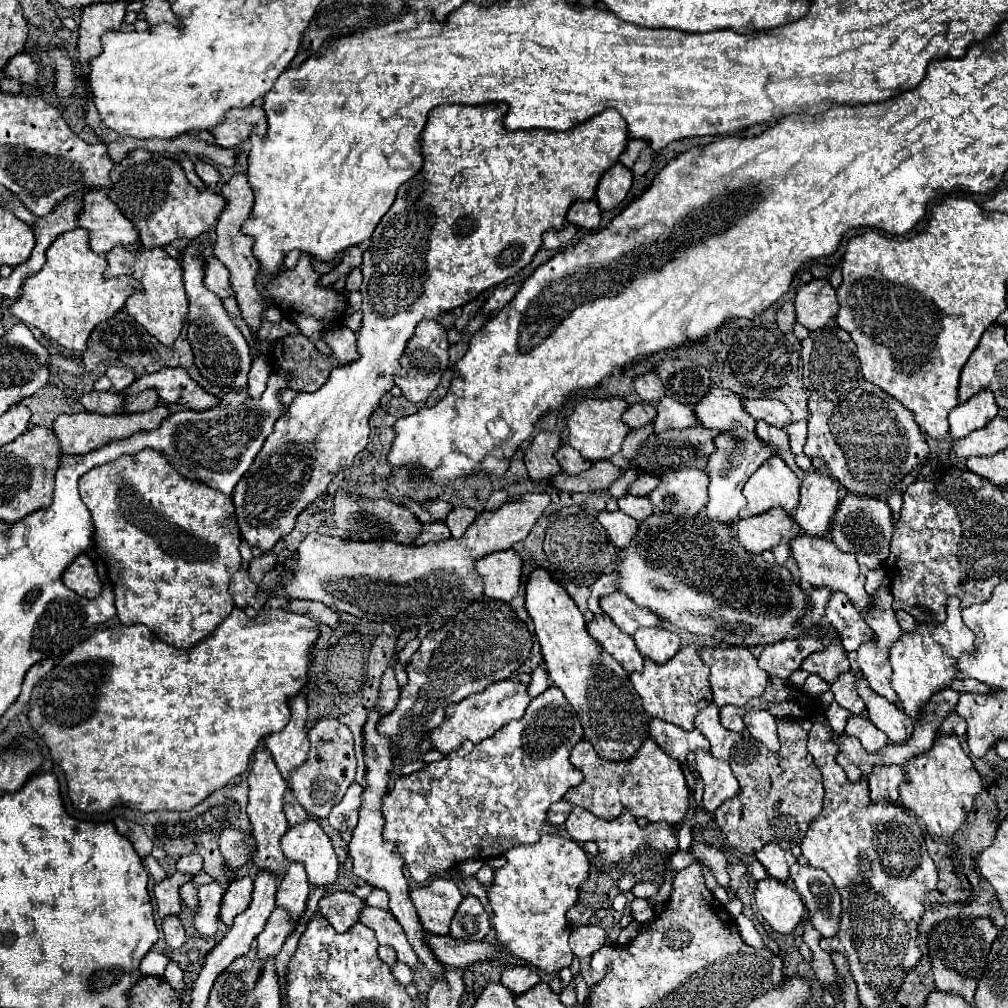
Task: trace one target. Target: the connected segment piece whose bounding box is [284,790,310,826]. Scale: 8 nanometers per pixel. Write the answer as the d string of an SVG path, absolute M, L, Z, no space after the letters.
M286 790L286 794L284 794L284 814L286 814L286 820L290 826L298 826L300 822L306 822L310 818L308 812L292 796L292 790Z

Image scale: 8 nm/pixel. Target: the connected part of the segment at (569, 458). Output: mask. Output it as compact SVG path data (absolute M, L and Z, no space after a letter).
M560 446L560 450L556 452L556 460L560 462L562 470L564 470L566 474L570 474L570 476L582 474L582 472L586 472L586 470L592 466L592 462L584 460L584 458L580 456L580 452L574 450L572 446Z

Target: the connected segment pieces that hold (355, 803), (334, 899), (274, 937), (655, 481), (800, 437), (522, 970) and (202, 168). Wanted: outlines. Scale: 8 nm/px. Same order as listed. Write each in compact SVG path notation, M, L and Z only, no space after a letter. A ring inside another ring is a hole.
M356 782L348 788L342 802L336 804L336 808L332 808L332 812L328 816L328 822L332 828L336 828L338 832L356 828L358 816L360 816L360 806L362 806L362 792L364 792L364 788Z
M332 892L320 900L320 914L336 928L336 932L346 932L360 920L360 910L364 906L366 900L352 892Z
M276 908L276 910L270 914L264 930L262 930L262 932L258 934L258 938L256 938L256 940L258 940L258 960L260 960L260 968L264 966L264 962L266 962L268 958L274 958L274 956L280 952L284 940L294 932L292 928L294 928L294 922L290 920L290 916L288 916L286 910Z
M642 474L628 490L628 494L632 496L648 496L656 486L660 484L660 476L656 474Z
M798 422L800 424L800 430L794 428L794 434L790 438L790 448L794 454L802 454L802 448L804 448L804 442L806 442L806 424L804 422ZM800 448L800 452L798 452Z
M512 966L512 968L506 968L502 972L502 984L514 992L516 996L528 992L530 988L534 988L536 984L540 982L540 976L536 970L528 968L528 966Z
M196 160L194 162L196 166L196 174L204 180L204 184L216 184L220 180L220 174L218 170L210 164L210 162L204 162L204 160Z

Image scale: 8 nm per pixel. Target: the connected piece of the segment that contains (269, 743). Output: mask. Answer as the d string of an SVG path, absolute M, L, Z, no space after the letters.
M300 694L296 698L290 700L290 710L292 710L292 718L286 724L284 730L270 734L264 742L266 742L266 750L272 754L272 760L276 762L280 774L284 776L284 780L290 780L290 772L298 770L306 758L308 758L308 748L310 742L306 738L306 696Z

